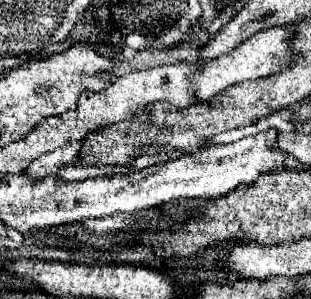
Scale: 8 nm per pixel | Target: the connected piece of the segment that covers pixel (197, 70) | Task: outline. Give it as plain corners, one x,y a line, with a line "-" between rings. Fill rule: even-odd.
292,27
266,29
250,37
234,51
222,55
216,61
208,61
202,67
196,67
196,63
154,67
148,71
122,75
108,89
100,93
84,91
74,111
66,111
62,115
42,119
42,123
38,123
24,139
16,141
20,145
20,153
28,155
30,161
34,161
46,151
54,151
54,147
62,147
66,139
84,139
84,135
88,135
90,131
96,131
98,127
132,119
136,111
144,111
148,105
156,101
166,101
176,105
178,109
184,109
184,107
190,107
194,101
200,101
200,99
206,101
212,95
218,95
222,89
236,85
240,81
250,81
250,79
258,79
264,75
272,75
276,71
282,71
282,67
286,67
292,61
292,53
288,45
292,35
294,35

